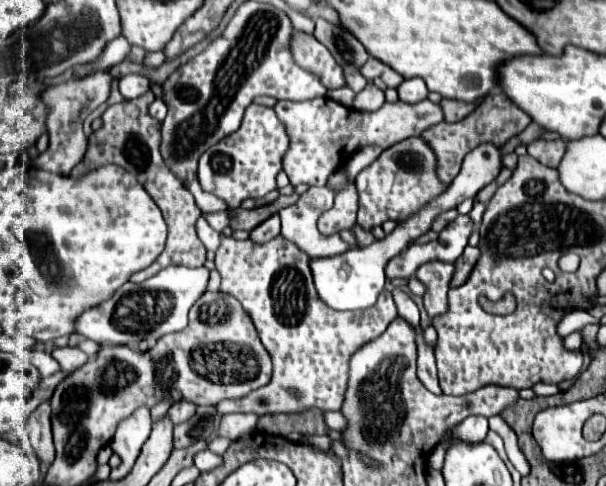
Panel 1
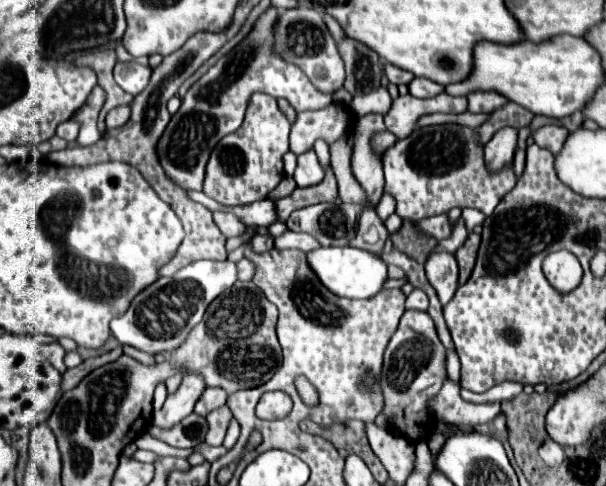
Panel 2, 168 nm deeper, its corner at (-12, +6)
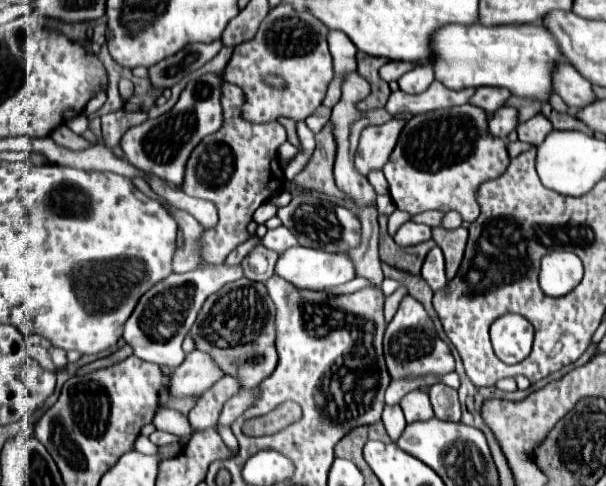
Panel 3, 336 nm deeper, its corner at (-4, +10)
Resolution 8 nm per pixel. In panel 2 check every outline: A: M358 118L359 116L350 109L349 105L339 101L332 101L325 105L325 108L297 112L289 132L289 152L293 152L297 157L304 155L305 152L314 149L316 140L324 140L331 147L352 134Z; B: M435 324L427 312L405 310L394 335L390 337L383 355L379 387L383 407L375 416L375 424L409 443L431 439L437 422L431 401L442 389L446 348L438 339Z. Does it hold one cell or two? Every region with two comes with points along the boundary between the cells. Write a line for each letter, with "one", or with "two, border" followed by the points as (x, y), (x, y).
A: one
B: one

